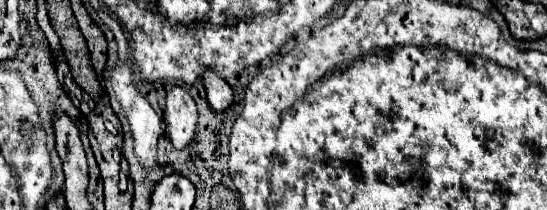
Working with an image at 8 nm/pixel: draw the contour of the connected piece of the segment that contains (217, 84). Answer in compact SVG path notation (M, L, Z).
M214 70L204 72L204 88L206 88L208 104L214 112L224 112L232 106L232 98L234 98L232 88Z

